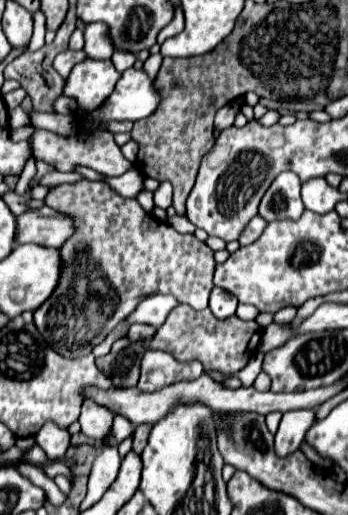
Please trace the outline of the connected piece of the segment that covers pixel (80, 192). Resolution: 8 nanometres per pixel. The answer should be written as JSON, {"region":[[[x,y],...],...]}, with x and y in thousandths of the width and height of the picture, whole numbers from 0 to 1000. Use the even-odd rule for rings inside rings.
{"region":[[[299,351],[161,359],[138,375],[132,398],[218,425],[218,456],[178,480],[184,534],[172,557],[98,608],[115,650],[178,693],[224,697],[264,685],[420,573],[489,569],[557,600],[598,596],[621,507],[615,487],[586,468],[500,449],[425,417],[391,386],[345,383]],[[236,499],[253,511],[247,526],[236,526]]]}

